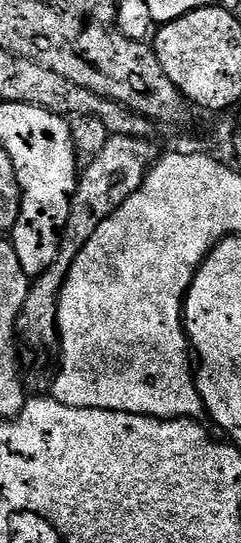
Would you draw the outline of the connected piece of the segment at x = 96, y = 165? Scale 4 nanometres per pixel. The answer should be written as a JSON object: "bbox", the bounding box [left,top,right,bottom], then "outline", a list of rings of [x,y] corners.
{"bbox":[19,136,156,394],"outline":[[[113,136],[105,142],[101,154],[97,154],[92,164],[82,169],[79,184],[75,187],[75,197],[69,206],[69,222],[63,227],[63,241],[59,243],[59,253],[45,274],[34,277],[25,306],[19,315],[20,337],[27,336],[27,344],[35,348],[31,352],[31,361],[25,364],[25,388],[31,394],[47,394],[54,389],[55,377],[61,363],[57,349],[61,341],[57,331],[59,319],[59,295],[63,283],[67,281],[69,270],[81,254],[81,250],[93,238],[97,226],[105,222],[136,192],[145,182],[151,165],[156,163],[155,148],[150,139],[142,136]]]}

